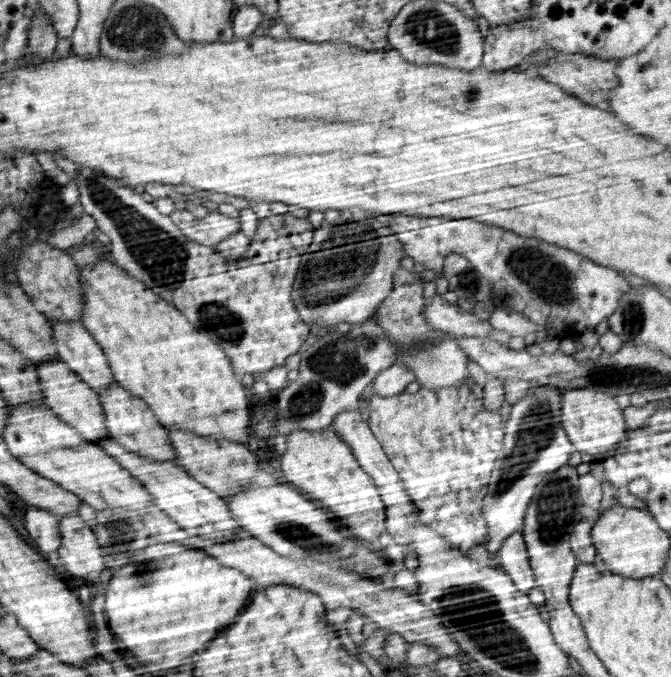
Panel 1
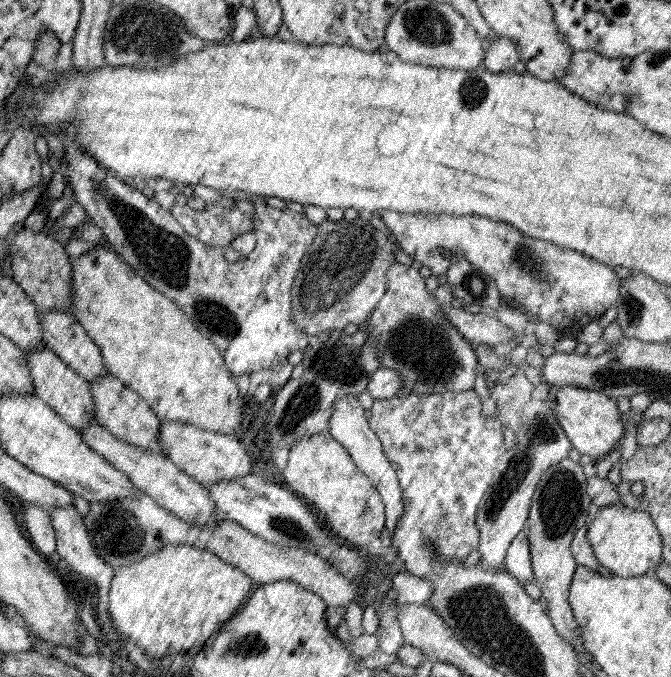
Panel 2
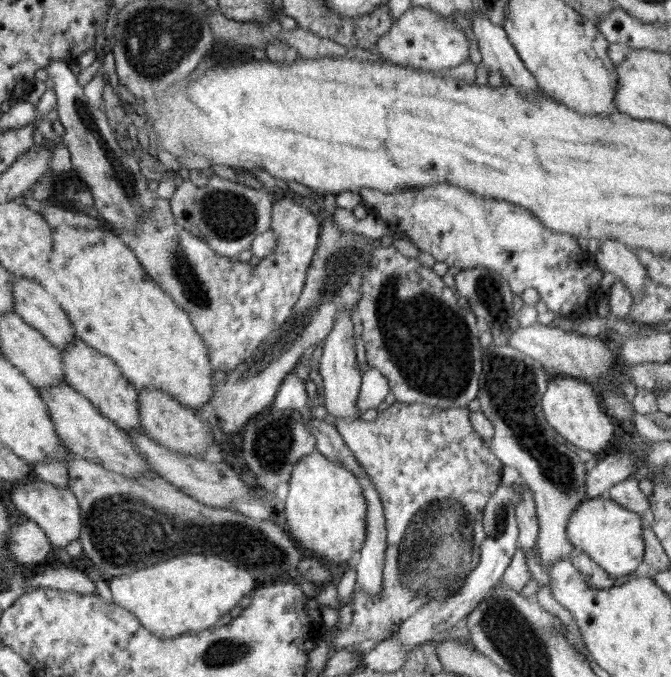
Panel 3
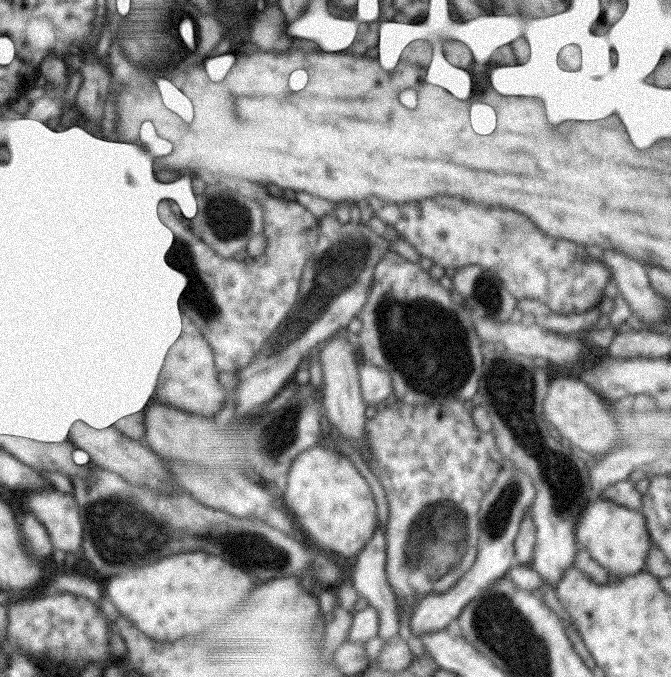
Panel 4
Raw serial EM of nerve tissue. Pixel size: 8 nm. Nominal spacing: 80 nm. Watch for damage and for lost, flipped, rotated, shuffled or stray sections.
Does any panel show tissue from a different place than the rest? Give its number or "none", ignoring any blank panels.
none

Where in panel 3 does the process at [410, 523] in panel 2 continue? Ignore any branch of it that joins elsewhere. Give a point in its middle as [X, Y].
[434, 474]

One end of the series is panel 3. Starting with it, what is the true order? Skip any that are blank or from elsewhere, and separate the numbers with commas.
3, 4, 2, 1

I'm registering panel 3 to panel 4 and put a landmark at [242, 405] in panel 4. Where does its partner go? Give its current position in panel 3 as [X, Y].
[242, 405]

